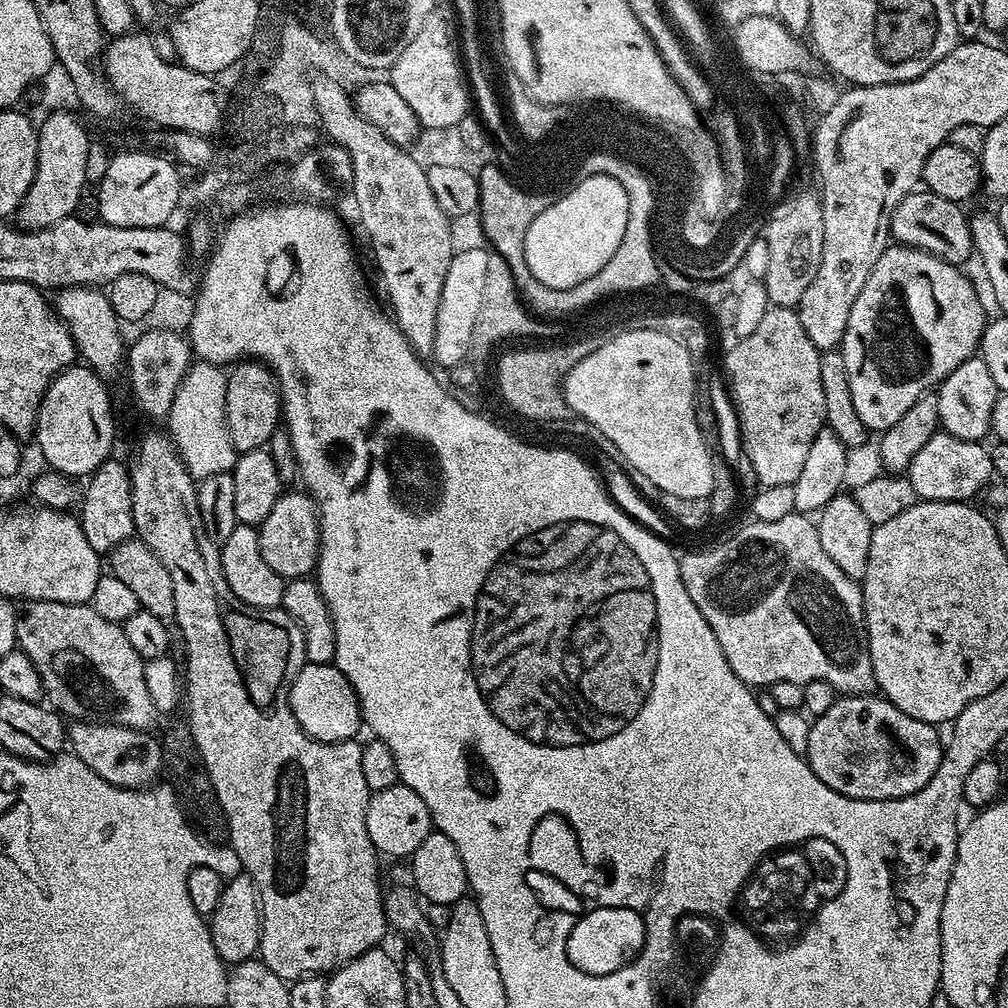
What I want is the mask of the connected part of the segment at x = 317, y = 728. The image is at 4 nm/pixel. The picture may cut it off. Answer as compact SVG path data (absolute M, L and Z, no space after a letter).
M305 663L302 670L289 683L288 705L302 730L310 738L327 744L337 744L343 740L355 740L362 732L362 717L360 714L360 699L356 697L354 686L338 670L335 663L309 664Z

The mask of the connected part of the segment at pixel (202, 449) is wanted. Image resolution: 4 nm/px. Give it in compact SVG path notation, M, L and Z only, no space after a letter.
M197 359L189 364L188 373L178 386L178 394L174 394L174 406L167 415L167 419L176 420L180 428L189 428L192 432L200 431L200 436L180 436L174 440L176 451L180 453L186 470L197 482L210 478L210 474L231 472L236 465L238 453L226 430L227 381L228 377L221 365Z

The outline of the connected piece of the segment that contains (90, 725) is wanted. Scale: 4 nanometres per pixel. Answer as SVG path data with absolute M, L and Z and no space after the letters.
M77 720L69 723L66 728L66 740L70 745L71 755L77 756L82 762L86 762L86 766L90 766L90 770L94 770L94 774L98 774L98 778L102 778L119 788L143 788L151 785L159 777L156 775L159 774L160 768L162 772L164 753L161 741L157 737L155 740L151 736L152 734L148 730L127 728L117 724L101 724L95 720Z

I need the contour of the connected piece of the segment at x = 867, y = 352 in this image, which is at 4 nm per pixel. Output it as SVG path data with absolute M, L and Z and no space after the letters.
M905 246L885 248L884 253L878 258L874 270L870 270L870 274L866 278L866 286L862 286L858 298L854 298L854 306L850 310L850 322L846 322L846 334L842 345L846 358L846 374L850 378L850 398L854 398L854 411L857 412L858 418L862 418L869 433L879 434L885 432L890 426L894 426L894 422L898 422L898 418L902 418L902 414L906 414L906 410L910 410L910 406L914 406L914 402L918 402L921 394L933 391L955 368L962 366L962 362L977 355L985 323L986 311L979 304L975 287L957 265L948 264L942 257L932 256L918 248Z

